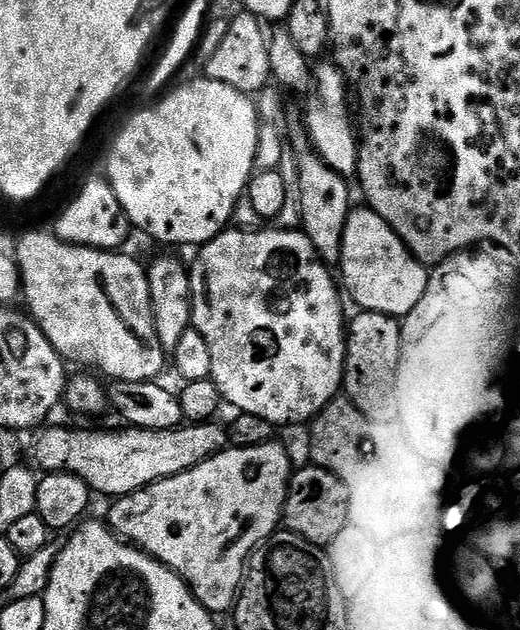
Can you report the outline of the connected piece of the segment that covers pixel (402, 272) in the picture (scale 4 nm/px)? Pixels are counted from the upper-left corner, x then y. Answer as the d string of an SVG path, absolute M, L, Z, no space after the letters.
M352 208L344 225L339 277L360 310L403 317L419 303L429 283L428 268L414 258L401 238L372 208Z

